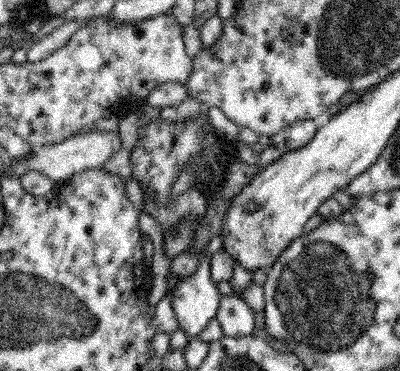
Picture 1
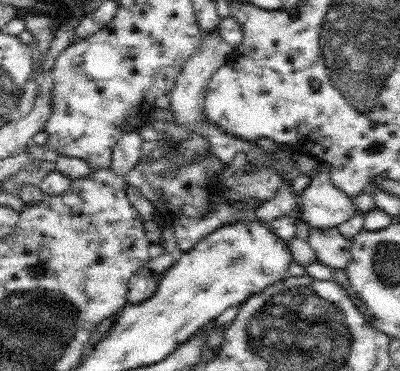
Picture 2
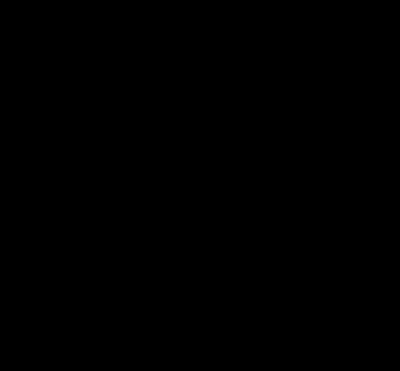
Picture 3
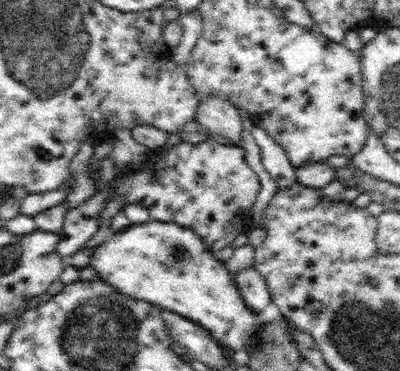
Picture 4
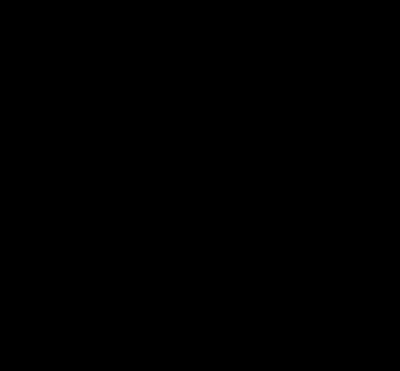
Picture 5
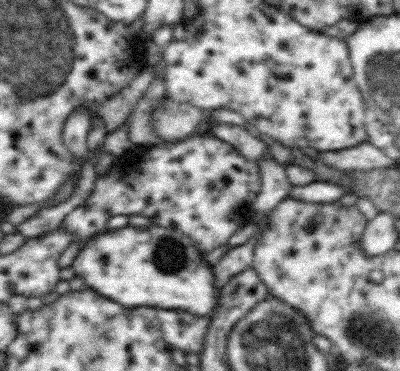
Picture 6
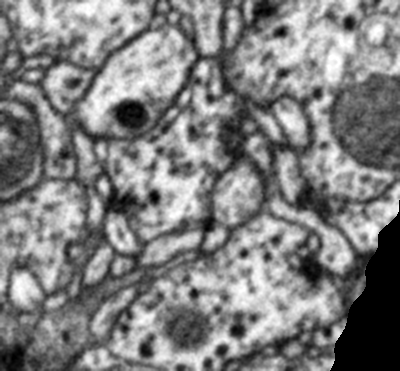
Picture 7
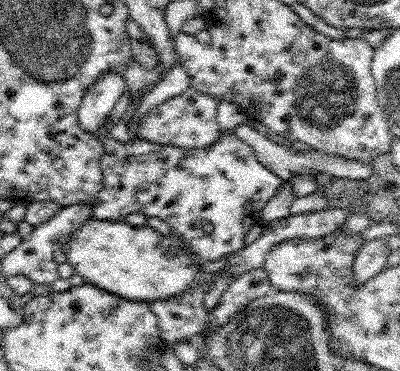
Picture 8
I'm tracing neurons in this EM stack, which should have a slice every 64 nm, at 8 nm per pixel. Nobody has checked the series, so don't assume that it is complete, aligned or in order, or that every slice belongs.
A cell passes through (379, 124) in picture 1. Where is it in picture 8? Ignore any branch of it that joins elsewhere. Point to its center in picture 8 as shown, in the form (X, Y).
(138, 264)

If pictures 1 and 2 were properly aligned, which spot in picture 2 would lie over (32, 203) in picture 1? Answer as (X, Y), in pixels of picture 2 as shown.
(255, 32)

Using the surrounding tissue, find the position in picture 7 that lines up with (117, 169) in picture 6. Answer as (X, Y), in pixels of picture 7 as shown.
(230, 122)

